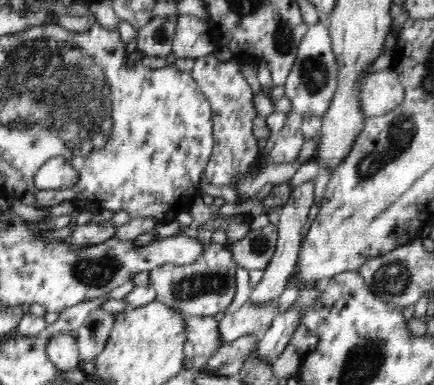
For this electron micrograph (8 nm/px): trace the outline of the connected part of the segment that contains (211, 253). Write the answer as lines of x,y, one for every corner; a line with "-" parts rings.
244,215
244,220
237,219
220,220
212,218
198,228
199,236
197,241
204,245
204,254
186,266
176,266
175,264
165,264
149,271
149,284
155,288
155,300
174,307
184,315
198,317
214,317
218,312
226,311
233,301
236,292
236,261
231,258
230,247
221,245
212,240
212,234
217,229
222,229
228,236
229,244
234,244
244,237
252,229
252,217

